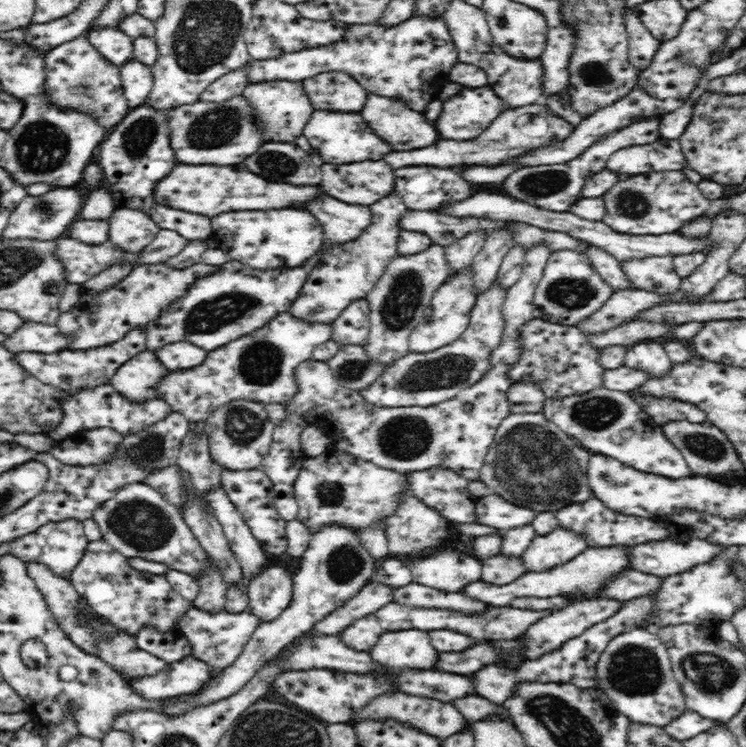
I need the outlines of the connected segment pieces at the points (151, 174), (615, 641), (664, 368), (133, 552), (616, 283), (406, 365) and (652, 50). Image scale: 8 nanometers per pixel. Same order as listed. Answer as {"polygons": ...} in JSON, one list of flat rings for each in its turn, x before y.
{"polygons":[[[143,103,130,110,129,114,112,130,110,130,105,140,98,146,95,160,102,167,107,181,109,193,112,195,115,209,119,208,135,208,141,210,151,216,151,219,161,229,175,230,184,238,190,240,208,239,211,236,211,218,201,214,185,214,179,210,172,209,167,206,162,206,156,202,153,197,153,192,156,190,157,182,161,181,176,165,177,159,174,154,172,142,170,142,169,127,172,111,156,111,154,107,150,107,148,103]],[[635,627,612,638,595,669,599,690,610,698,619,713,635,724,664,727,686,712,685,698,673,673,666,645,656,633,644,627]],[[646,340,632,345,626,351,624,366,649,371,649,378,662,378,673,366,660,340]],[[146,484,125,486,114,498,94,510,91,520,98,524,102,539,128,559,140,557,160,562,195,579,202,574,202,568,208,558,207,552,186,525,182,512,172,503,162,499,162,495,153,487]],[[586,242,586,245,588,245,588,248,584,254,588,256,593,269,612,287,612,292,635,289,634,285,626,280,626,276,623,276,618,259,602,248,590,245,588,242]],[[495,279,477,296,470,313,470,322,461,337,445,347,429,353,409,352,389,364,385,372,366,389,360,389,363,399,379,407,432,406,458,396,461,390,476,384,493,368,492,352,501,345,505,319,502,314,508,290]],[[624,10,623,21,629,43,630,64,642,71,652,62,661,43,631,10]]]}

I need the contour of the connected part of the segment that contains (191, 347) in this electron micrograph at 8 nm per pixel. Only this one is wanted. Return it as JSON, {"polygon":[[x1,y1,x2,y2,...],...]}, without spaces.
{"polygon":[[186,341,172,342,154,350,160,363,169,371,188,370,200,366,206,360,207,353,202,347]]}

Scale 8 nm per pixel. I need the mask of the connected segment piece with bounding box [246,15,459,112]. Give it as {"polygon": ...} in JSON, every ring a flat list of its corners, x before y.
{"polygon":[[444,15,438,16,412,16,405,22,396,26,383,26,382,24,350,24,344,30,343,38,339,42,327,44,322,47,312,47,302,51,295,51,282,55,279,58,268,60,250,59,247,62,246,74,250,83,268,82,272,80,301,80,312,78,322,72,341,70,347,72,358,84,361,84,367,94,385,95,386,98,398,99,410,109,422,112,431,100,437,98,437,93,449,80,452,66,458,62,458,48,454,45,453,36,446,26]]}

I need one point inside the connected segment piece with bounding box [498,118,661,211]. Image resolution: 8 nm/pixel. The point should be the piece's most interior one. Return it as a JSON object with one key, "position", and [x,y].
{"position":[556,187]}

